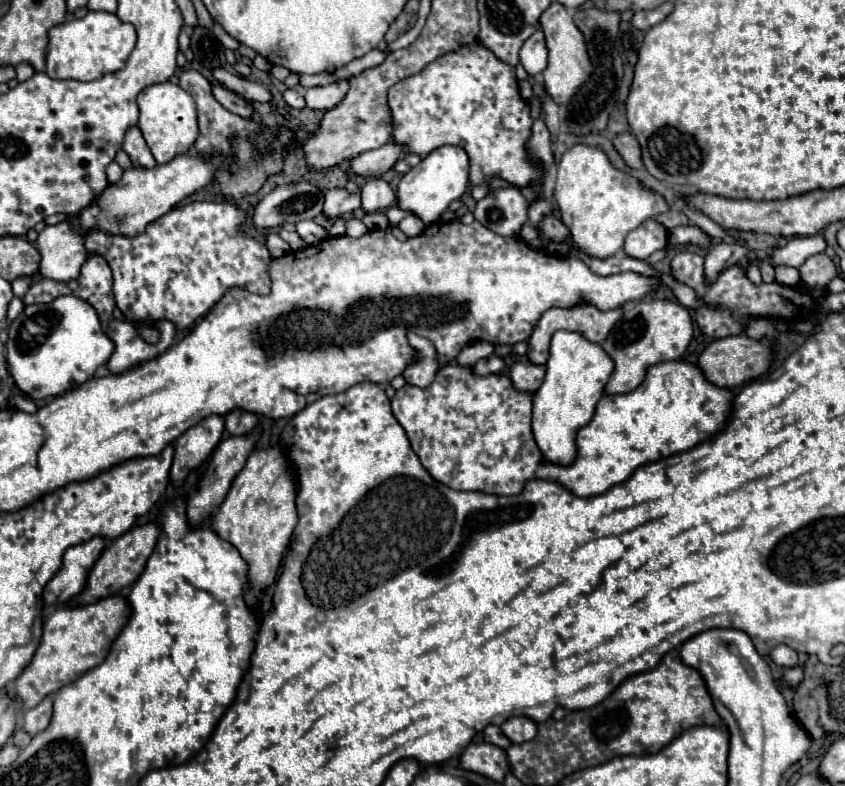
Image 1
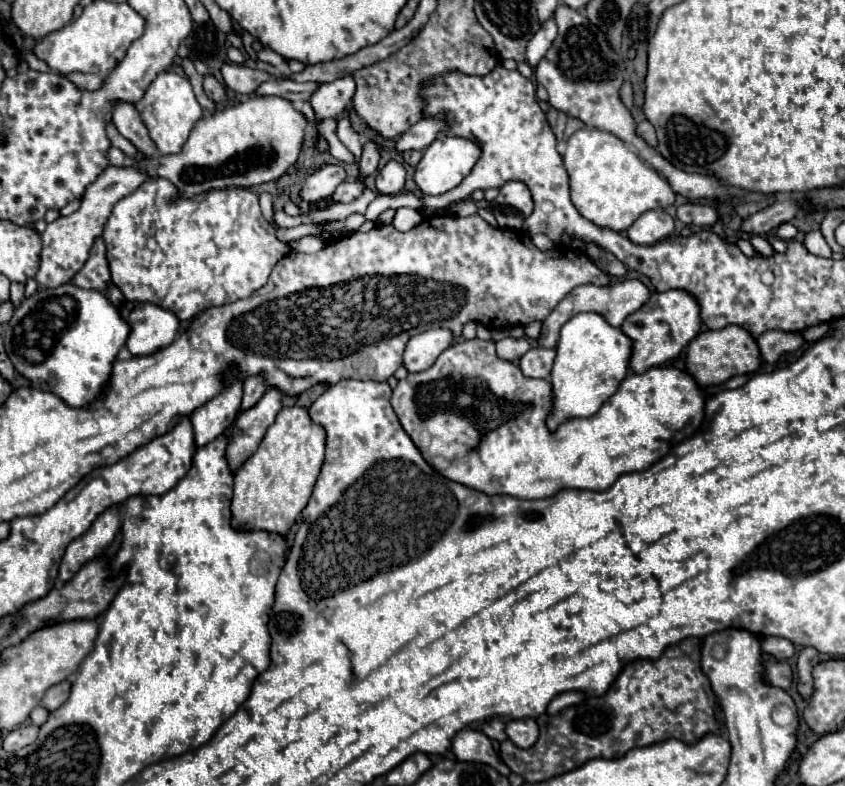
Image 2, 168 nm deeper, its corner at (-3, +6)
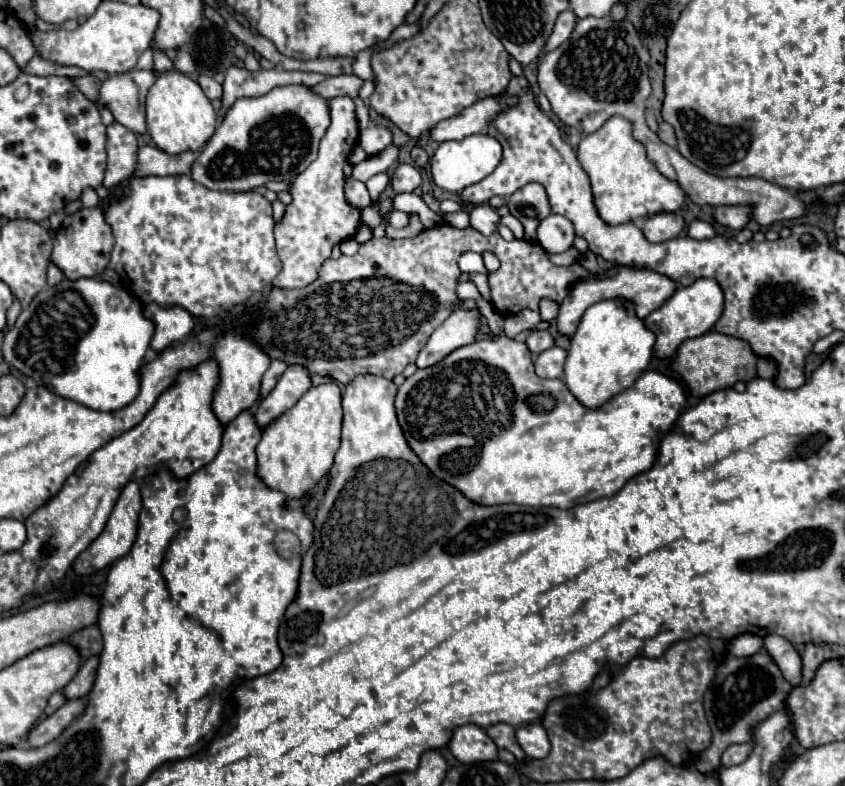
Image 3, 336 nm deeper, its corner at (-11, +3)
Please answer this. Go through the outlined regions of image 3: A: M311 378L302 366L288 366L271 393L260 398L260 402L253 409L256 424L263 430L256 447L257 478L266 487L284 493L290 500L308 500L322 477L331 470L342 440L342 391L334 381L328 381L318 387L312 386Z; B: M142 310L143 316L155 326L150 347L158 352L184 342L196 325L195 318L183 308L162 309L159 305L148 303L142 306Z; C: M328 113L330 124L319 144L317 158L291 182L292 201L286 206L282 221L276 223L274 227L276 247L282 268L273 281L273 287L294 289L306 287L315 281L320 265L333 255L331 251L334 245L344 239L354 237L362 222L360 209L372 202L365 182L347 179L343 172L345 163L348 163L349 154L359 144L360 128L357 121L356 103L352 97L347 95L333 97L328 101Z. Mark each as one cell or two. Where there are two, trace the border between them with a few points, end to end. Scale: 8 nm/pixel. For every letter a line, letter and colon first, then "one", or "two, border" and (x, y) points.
A: two, border (312, 386), (287, 408), (263, 430)
B: one
C: two, border (347, 179), (343, 185), (344, 198), (349, 204), (359, 209)

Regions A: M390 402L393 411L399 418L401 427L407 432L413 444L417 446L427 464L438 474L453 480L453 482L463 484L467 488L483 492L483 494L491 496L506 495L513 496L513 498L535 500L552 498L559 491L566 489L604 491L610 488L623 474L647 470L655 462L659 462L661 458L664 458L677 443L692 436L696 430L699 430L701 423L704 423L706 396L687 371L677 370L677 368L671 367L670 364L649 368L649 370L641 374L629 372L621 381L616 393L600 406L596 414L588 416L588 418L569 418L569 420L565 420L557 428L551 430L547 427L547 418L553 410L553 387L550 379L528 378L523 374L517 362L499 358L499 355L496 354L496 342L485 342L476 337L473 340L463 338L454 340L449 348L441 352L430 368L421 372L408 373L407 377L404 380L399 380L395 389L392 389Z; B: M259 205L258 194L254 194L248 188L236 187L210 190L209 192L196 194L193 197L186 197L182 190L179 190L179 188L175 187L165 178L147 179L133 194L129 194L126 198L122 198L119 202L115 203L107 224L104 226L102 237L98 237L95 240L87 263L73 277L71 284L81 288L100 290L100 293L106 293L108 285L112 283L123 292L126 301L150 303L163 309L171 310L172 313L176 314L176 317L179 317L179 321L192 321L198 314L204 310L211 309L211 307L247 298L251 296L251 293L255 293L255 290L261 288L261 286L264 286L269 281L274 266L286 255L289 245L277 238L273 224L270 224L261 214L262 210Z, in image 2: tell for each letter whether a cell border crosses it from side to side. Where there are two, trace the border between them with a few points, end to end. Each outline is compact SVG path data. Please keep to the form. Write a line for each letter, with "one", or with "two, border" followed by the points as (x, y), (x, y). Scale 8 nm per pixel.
A: one
B: two, border (102, 237), (105, 247), (105, 259), (112, 282)

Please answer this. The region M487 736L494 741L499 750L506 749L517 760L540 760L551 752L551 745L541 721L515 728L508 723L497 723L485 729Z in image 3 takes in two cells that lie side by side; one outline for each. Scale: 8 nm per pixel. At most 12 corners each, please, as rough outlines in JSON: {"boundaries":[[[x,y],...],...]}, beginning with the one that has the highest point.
{"boundaries":[[[541,721],[516,728],[527,759],[540,760],[551,752]],[[508,723],[487,727],[487,736],[499,750],[506,749],[517,763],[527,759]]]}

